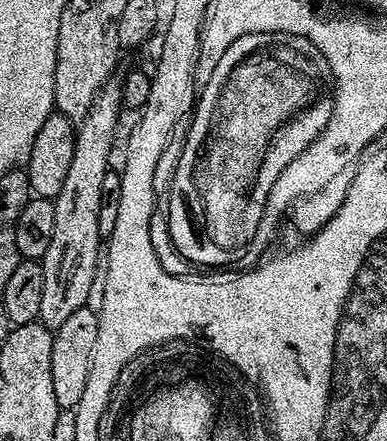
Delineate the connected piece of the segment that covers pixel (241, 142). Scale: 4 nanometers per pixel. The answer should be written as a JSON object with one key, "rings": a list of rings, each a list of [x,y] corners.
{"rings":[[[269,32],[268,40],[247,50],[233,65],[233,70],[229,70],[215,108],[211,111],[211,128],[207,132],[205,147],[200,151],[194,166],[194,195],[203,204],[208,233],[218,233],[219,220],[223,220],[224,241],[232,240],[235,244],[241,244],[240,246],[248,243],[248,229],[238,228],[235,223],[247,212],[247,195],[252,195],[256,176],[265,168],[263,160],[269,154],[267,147],[274,132],[317,99],[314,59],[316,57],[306,39],[284,32]]]}

